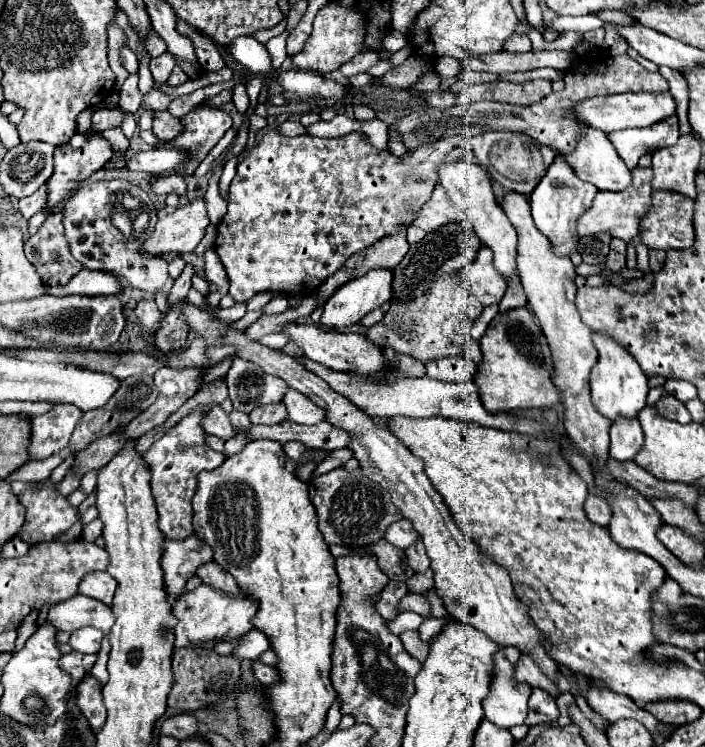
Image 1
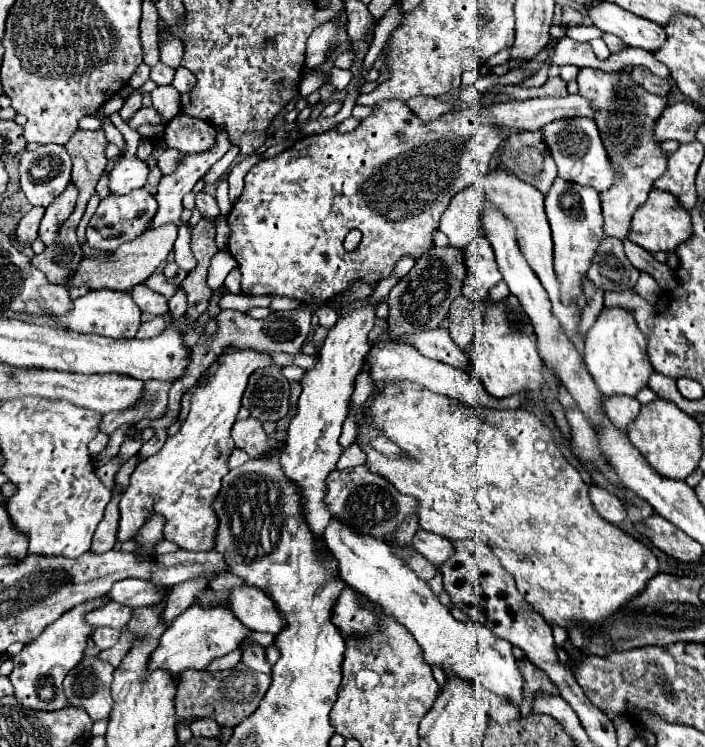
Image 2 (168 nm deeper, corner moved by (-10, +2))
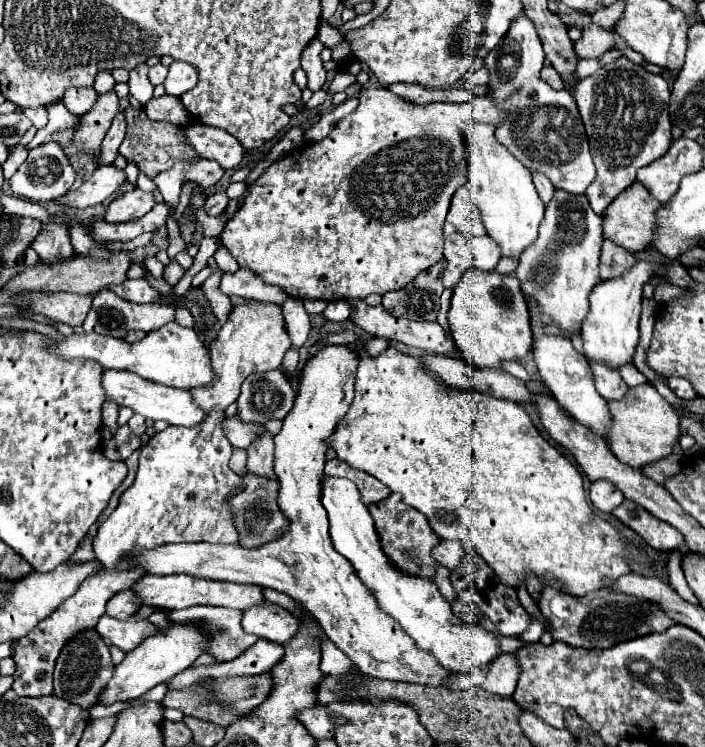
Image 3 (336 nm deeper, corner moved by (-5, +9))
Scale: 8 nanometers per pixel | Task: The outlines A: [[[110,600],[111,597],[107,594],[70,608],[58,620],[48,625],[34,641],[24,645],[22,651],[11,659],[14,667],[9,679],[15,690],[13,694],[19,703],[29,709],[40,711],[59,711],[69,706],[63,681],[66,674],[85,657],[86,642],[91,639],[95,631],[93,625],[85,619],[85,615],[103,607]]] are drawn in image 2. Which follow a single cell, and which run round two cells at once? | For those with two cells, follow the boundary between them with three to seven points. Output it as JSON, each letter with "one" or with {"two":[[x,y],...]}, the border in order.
{"A":"one"}

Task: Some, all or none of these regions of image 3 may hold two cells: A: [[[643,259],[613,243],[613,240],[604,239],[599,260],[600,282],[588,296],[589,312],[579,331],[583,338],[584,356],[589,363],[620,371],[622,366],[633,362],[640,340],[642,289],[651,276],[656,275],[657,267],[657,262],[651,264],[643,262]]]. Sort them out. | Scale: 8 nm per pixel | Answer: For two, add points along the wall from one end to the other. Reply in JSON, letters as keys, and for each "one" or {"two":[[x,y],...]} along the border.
{"A":{"two":[[638,258],[621,275],[600,281]]}}

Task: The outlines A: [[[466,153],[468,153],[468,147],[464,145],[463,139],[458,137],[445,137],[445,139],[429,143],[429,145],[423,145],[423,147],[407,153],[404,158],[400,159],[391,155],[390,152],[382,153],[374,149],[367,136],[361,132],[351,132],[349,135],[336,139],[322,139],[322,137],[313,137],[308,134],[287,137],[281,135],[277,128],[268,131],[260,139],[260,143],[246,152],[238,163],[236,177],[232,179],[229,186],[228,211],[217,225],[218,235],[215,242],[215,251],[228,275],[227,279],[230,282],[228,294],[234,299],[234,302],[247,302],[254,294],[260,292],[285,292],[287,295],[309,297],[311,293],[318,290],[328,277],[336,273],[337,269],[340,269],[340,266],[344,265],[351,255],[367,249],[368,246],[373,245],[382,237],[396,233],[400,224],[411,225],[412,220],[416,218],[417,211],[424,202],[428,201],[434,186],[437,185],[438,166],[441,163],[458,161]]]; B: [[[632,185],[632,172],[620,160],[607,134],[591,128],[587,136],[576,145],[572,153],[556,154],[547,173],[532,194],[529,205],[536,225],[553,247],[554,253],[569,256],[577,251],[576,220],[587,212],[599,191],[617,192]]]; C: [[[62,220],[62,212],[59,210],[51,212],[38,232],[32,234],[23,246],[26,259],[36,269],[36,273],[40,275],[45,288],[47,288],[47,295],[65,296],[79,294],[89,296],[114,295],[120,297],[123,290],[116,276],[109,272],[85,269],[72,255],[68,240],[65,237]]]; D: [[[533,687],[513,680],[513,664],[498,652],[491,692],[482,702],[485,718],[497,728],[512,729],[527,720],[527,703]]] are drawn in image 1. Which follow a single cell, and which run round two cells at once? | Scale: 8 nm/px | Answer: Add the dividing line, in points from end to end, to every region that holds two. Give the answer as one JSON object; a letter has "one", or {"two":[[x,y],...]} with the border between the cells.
{"A":"one","B":{"two":[[564,155],[575,173],[581,179],[591,182],[598,189]]},"C":{"two":[[82,268],[63,284],[45,284]]},"D":"one"}

